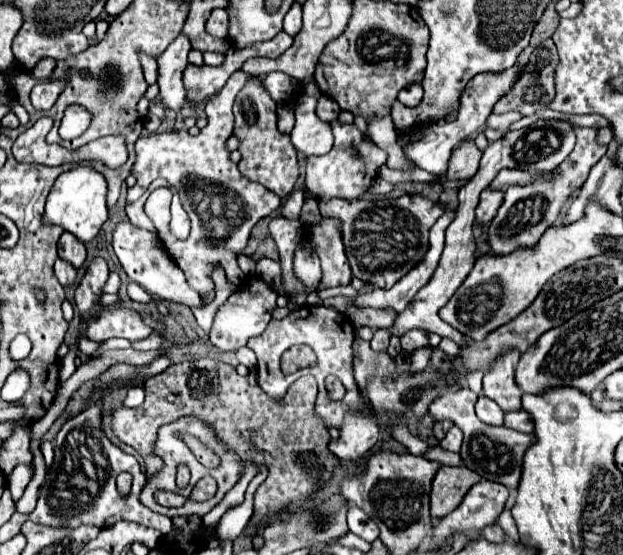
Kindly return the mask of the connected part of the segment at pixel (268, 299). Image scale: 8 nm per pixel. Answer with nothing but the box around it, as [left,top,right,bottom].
[209,277,277,351]

